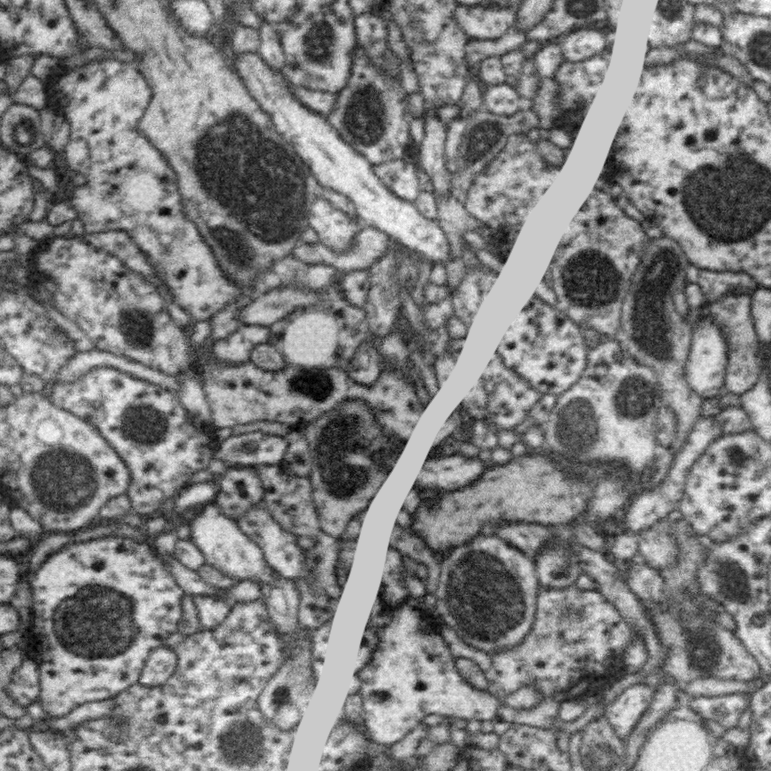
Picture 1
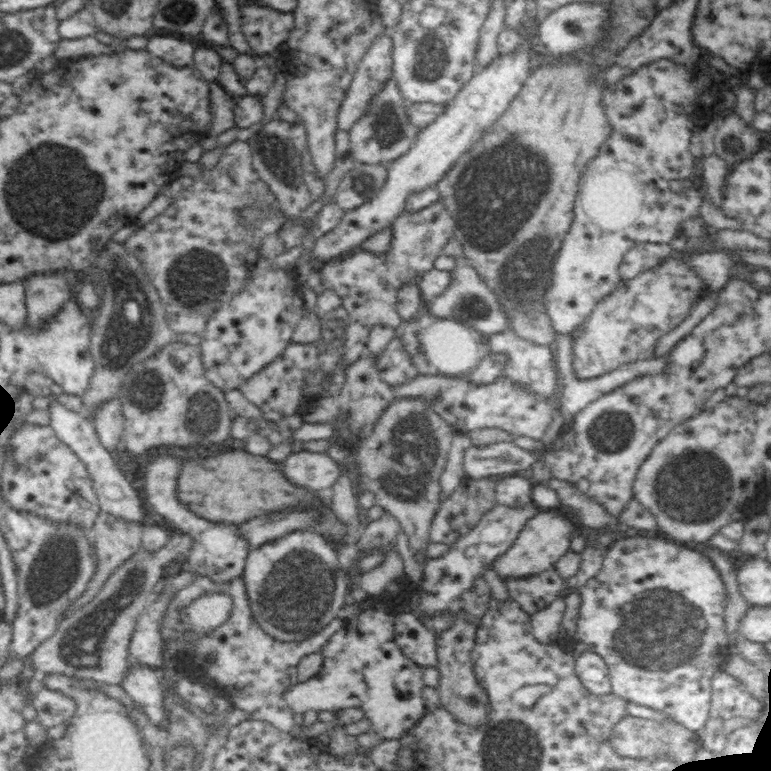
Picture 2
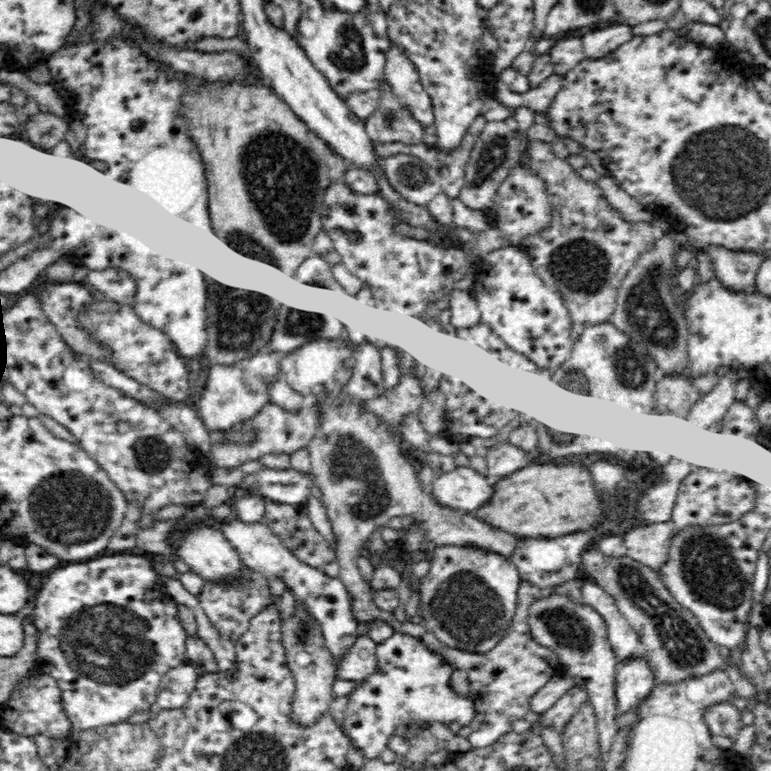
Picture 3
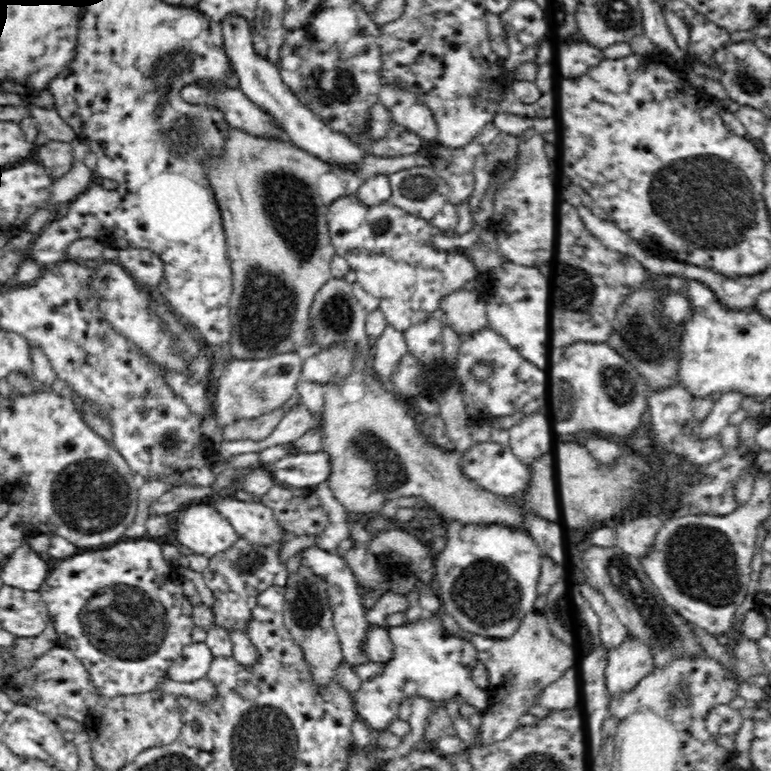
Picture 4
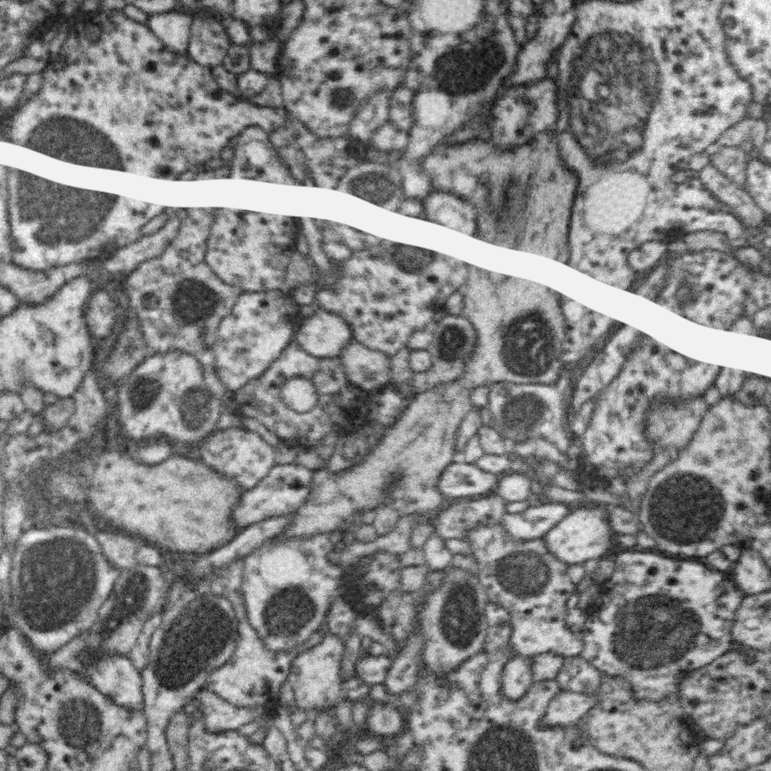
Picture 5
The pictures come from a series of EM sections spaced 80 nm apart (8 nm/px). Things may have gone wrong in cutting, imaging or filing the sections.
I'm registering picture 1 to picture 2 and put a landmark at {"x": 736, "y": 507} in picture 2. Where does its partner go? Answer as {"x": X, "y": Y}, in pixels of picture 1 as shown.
{"x": 22, "y": 502}

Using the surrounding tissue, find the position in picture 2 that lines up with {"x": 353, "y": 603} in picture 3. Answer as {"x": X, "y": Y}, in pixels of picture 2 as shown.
{"x": 410, "y": 584}

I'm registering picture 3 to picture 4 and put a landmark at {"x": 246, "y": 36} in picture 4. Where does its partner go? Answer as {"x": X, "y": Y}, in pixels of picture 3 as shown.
{"x": 261, "y": 4}

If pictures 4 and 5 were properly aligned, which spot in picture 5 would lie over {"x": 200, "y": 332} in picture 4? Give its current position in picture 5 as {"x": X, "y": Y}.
{"x": 584, "y": 351}

